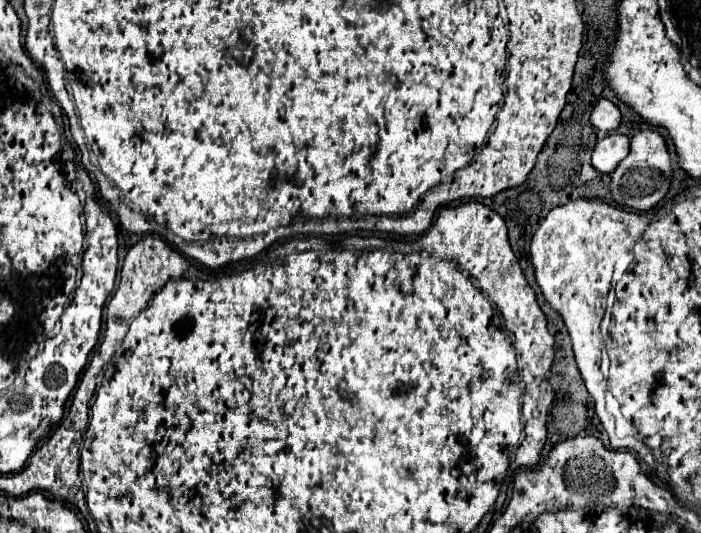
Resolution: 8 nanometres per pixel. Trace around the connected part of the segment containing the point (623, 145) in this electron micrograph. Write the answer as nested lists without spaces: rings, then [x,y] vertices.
[[[617,132],[607,134],[603,140],[595,144],[593,166],[601,172],[611,174],[627,154],[629,154],[629,138]]]

